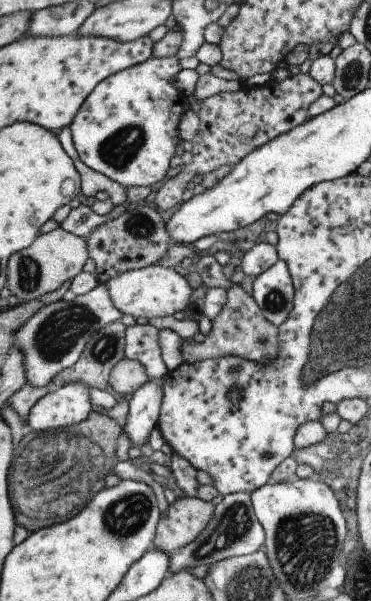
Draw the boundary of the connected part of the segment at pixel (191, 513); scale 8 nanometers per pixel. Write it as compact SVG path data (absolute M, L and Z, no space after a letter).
M177 496L173 504L169 504L163 513L159 514L159 521L153 536L151 548L157 548L165 554L190 544L211 519L214 506L211 502L203 502L196 497Z

